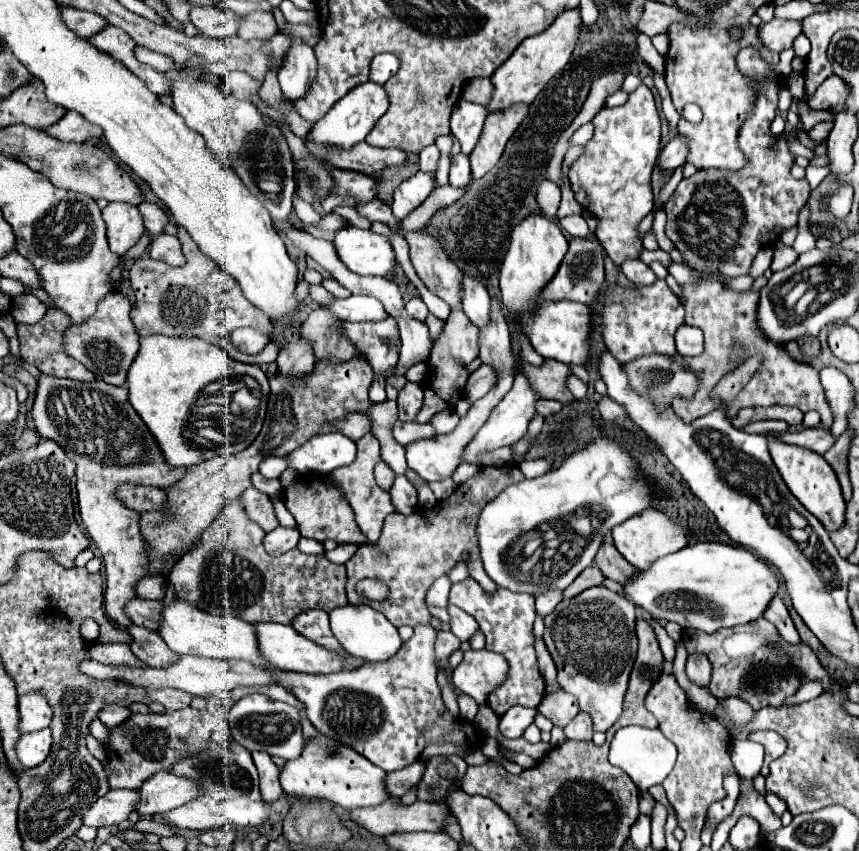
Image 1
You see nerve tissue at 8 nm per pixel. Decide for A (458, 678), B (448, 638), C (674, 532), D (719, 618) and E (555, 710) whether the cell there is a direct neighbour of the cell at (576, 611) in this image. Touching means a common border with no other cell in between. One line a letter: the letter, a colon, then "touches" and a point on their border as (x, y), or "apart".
A: apart
B: apart
C: apart
D: touches (627, 599)
E: touches (572, 695)

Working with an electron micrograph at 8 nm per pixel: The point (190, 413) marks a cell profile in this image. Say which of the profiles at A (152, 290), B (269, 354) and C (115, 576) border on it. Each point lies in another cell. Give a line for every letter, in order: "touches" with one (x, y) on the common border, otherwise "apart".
A: touches (175, 336)
B: touches (253, 362)
C: touches (151, 432)

